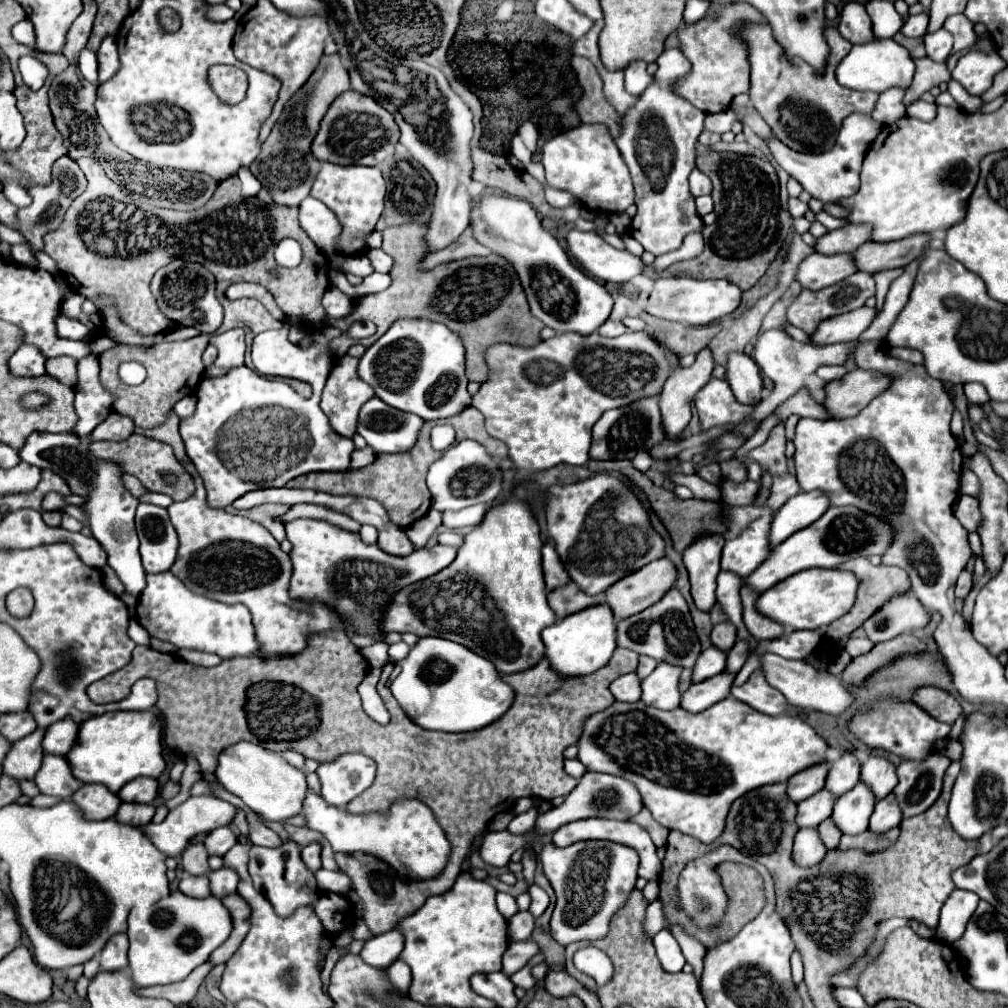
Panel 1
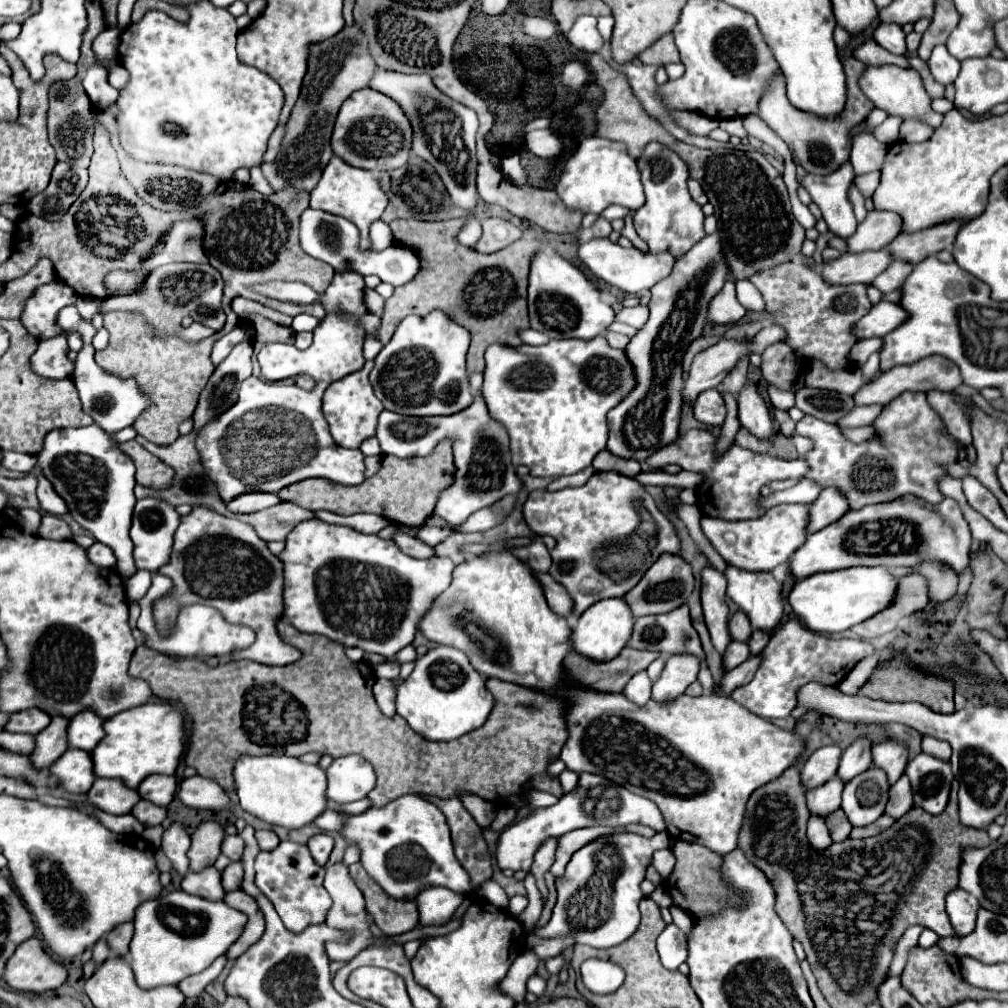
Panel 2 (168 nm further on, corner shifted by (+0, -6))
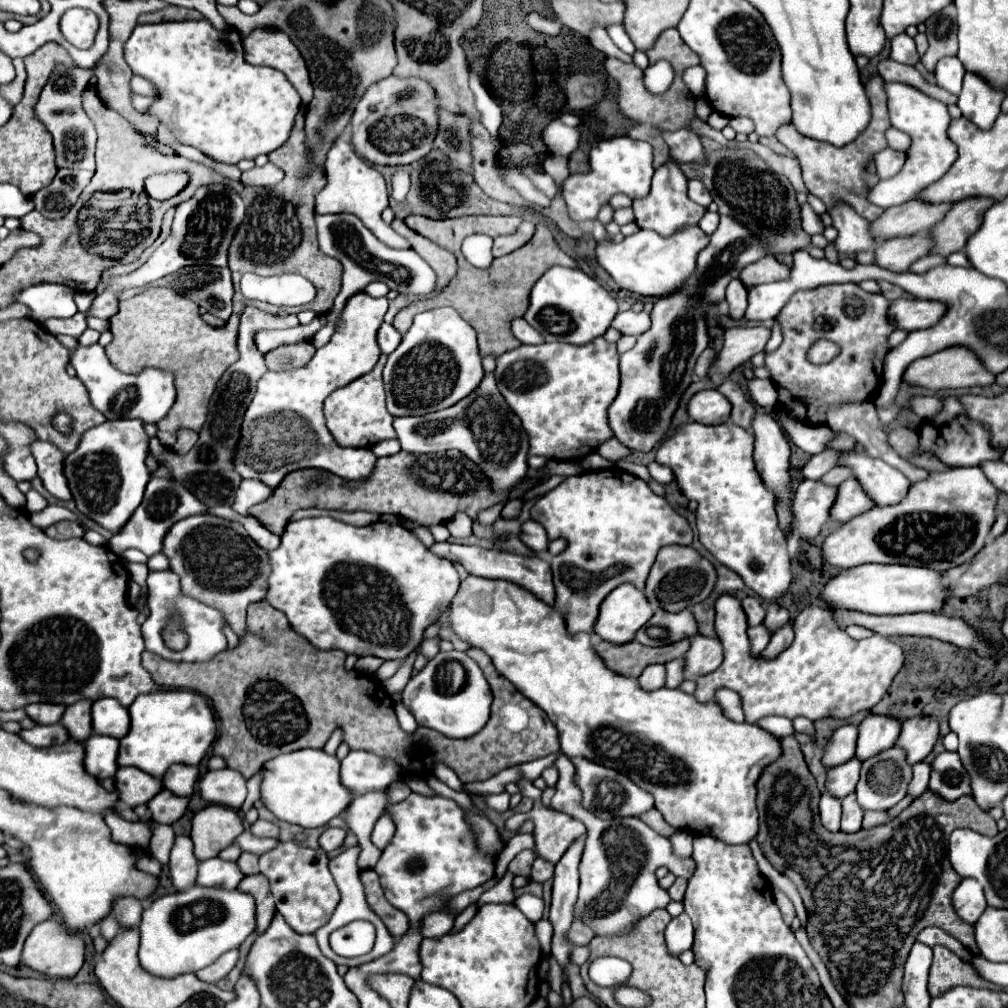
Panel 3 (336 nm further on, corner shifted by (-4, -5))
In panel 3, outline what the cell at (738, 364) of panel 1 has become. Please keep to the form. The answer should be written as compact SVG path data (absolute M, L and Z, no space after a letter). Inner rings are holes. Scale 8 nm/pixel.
M756 412L754 418L752 418L752 432L754 432L754 438L756 438L756 446L754 446L754 462L756 462L756 470L760 472L764 484L778 496L778 498L786 498L782 494L788 494L790 492L790 446L788 446L788 440L784 438L782 434L782 428L780 424L776 422L776 418L772 418L770 414L766 412Z

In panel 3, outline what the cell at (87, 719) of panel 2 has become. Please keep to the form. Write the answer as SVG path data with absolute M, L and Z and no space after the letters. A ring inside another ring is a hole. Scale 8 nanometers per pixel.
M104 698L96 700L92 706L92 730L96 734L112 736L112 738L122 738L128 734L128 710L120 708L118 700Z

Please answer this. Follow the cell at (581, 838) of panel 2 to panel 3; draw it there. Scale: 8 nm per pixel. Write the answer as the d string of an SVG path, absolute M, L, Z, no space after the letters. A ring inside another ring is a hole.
M584 838L574 840L568 852L560 858L554 870L554 886L552 886L552 906L550 906L550 922L554 924L554 938L552 938L552 956L560 962L560 966L568 964L568 950L572 944L564 940L564 932L574 922L572 910L578 896L578 862L584 850Z

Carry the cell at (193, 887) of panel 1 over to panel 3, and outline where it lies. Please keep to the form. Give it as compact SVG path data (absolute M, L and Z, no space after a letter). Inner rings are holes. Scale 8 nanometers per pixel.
M216 856L216 858L210 858L210 860L200 862L196 886L234 890L242 878L244 876L236 868L236 862L224 862L224 860L220 860Z

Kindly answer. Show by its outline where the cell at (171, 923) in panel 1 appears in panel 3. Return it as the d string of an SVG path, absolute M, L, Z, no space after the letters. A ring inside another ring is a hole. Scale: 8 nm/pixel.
M192 886L184 892L174 892L154 900L142 914L140 922L140 964L142 968L158 978L174 978L180 974L198 972L210 964L214 964L224 952L238 948L256 928L254 916L254 900L252 896L238 890L222 890L222 888L202 888Z

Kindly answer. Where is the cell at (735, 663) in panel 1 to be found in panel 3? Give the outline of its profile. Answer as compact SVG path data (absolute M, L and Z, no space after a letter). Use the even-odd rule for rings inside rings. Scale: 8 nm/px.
M778 604L774 606L768 606L766 610L766 618L764 618L764 626L768 628L770 634L774 634L776 630L780 630L782 626L786 626L790 622L790 616L788 616L788 610L780 608Z

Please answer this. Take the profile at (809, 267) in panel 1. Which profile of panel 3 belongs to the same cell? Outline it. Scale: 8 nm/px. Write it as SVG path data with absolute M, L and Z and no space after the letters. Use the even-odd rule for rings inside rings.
M928 232L910 236L910 238L892 238L886 242L880 242L874 250L874 264L880 268L892 268L892 272L906 272L912 262L928 254Z

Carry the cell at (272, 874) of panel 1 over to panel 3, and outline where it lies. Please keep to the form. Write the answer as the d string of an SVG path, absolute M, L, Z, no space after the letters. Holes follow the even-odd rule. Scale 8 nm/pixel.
M278 842L276 848L260 856L260 874L270 882L276 910L298 934L314 934L322 928L332 918L340 902L340 892L328 870L328 856L320 850L312 850L296 842Z

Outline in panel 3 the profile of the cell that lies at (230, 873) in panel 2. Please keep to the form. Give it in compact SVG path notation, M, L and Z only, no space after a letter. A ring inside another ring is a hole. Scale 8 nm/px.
M242 852L242 856L238 858L238 868L244 876L252 876L252 874L258 874L258 856L252 856L248 852Z

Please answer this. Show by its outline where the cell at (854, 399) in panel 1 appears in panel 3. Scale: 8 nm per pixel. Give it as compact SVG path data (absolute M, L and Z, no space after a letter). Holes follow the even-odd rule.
M956 346L912 362L904 372L904 382L910 386L920 386L938 392L938 390L956 390L970 386L988 386L994 382L994 376L990 372L984 372L984 366L976 360L976 356L972 356L972 352L968 352L968 348Z

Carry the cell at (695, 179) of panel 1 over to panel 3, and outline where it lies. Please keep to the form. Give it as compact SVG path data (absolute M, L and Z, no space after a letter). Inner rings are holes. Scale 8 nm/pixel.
M690 180L690 182L688 182L688 196L690 196L694 202L702 204L702 206L708 206L708 204L712 202L708 190L704 188L704 184L702 184L700 180Z

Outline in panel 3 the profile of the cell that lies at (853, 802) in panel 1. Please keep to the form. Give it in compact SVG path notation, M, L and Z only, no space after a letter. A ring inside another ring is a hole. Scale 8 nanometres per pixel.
M892 746L866 760L856 786L856 800L866 810L890 810L906 796L912 768L904 764L904 752Z

